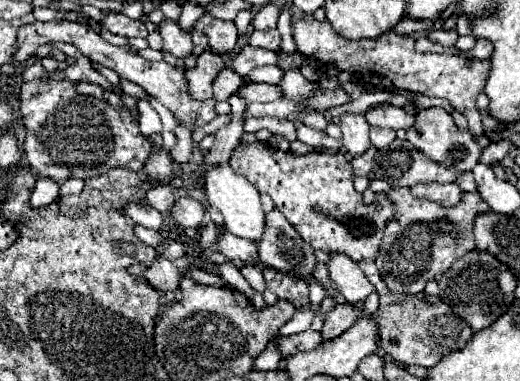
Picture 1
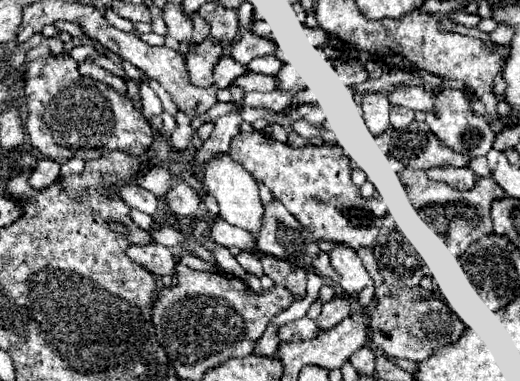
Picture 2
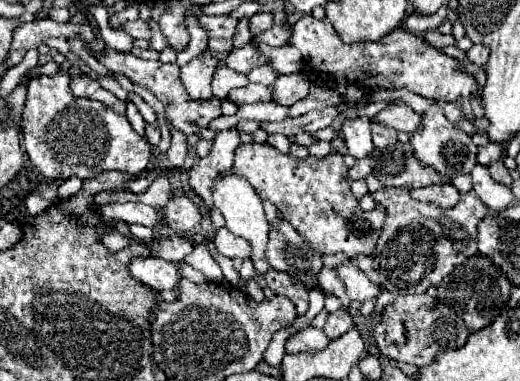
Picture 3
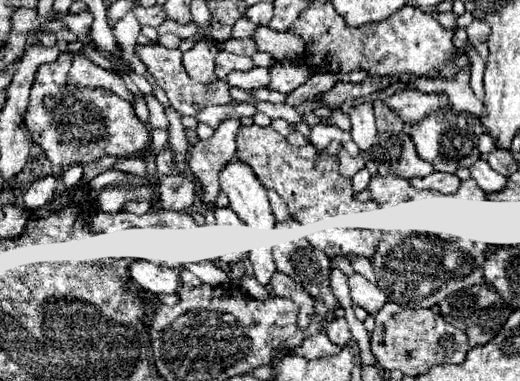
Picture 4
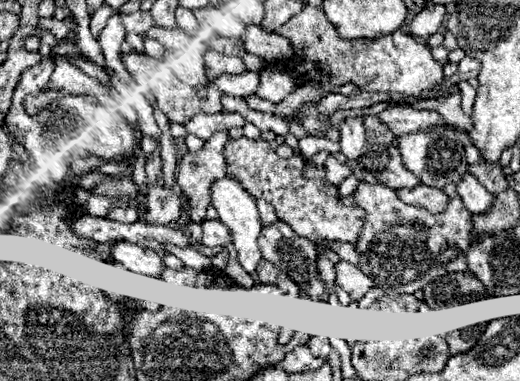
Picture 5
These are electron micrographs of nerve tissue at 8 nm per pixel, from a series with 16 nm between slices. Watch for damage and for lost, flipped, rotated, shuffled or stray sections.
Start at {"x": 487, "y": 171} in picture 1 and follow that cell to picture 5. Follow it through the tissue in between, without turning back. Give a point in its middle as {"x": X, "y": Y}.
{"x": 476, "y": 199}

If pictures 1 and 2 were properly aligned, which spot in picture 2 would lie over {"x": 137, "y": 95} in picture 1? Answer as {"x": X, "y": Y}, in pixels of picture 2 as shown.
{"x": 140, "y": 79}

